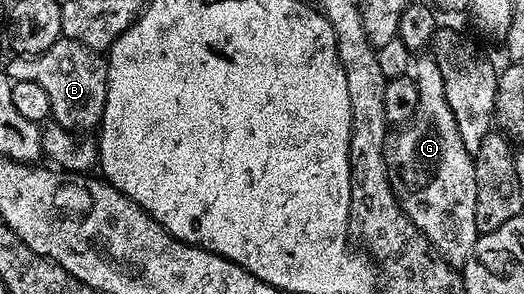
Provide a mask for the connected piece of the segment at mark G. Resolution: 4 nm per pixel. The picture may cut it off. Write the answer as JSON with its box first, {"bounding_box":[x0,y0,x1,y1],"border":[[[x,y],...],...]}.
{"bounding_box":[386,54,479,266],"border":[[[429,54],[418,55],[412,61],[411,75],[419,90],[419,106],[415,106],[413,119],[398,127],[386,143],[389,185],[407,218],[419,226],[433,249],[449,264],[463,266],[479,235],[475,226],[474,153],[468,152],[459,138],[437,61]]]}

